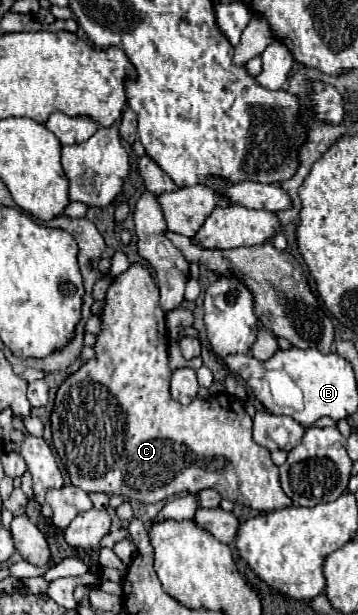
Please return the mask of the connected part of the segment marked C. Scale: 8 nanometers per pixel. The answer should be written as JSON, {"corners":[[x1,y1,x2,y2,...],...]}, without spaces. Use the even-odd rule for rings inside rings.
{"corners":[[132,265,128,271,124,271,122,275,118,275,114,279,114,283,108,287,106,291,106,305,102,309,100,315,100,333,96,335,96,343,94,343,94,357,88,359,76,373,72,373,70,377,66,377,66,381,60,385,56,399,54,399,54,409,52,409,52,437,54,437,54,447,70,475,72,485,84,489,86,493,92,491,102,491,102,493,118,493,128,497,130,501,142,501,142,503,158,503,164,501,172,495,178,493,200,493,202,489,216,489,224,499,230,499,238,505,250,507,258,513,270,513,276,509,284,509,288,505,292,505,292,501,284,495,280,481,278,481,278,467,272,463,270,459,270,451,264,447,258,447,252,441,252,417,246,413,244,405,228,393,218,393,216,397,208,397,208,399,200,399,196,397,190,405,182,405,178,401,172,399,170,391,168,391,168,335,166,335,166,313,160,307,160,297,158,297,158,287,154,285,148,269,144,265]]}

